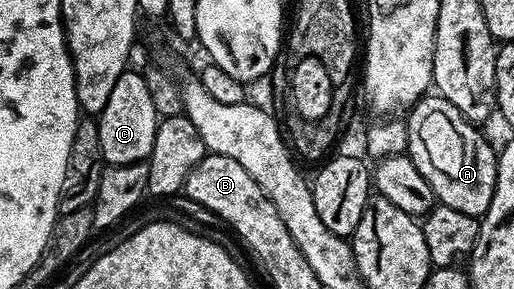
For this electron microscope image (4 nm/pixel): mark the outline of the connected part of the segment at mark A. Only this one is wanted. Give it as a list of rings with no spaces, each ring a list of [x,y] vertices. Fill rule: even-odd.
[[[426,95],[418,100],[406,117],[408,126],[407,154],[418,167],[419,173],[435,191],[437,200],[452,210],[466,214],[468,217],[479,218],[489,209],[496,189],[497,177],[497,150],[493,149],[489,141],[477,130],[473,122],[468,121],[464,115],[449,100],[439,95]]]

